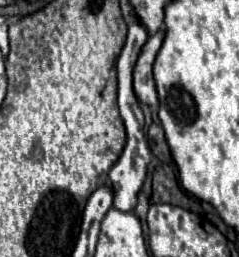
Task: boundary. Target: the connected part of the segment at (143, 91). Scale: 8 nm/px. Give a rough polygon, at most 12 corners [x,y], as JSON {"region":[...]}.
{"region":[[165,32],[147,38],[133,70],[139,102],[157,106],[153,62]]}

